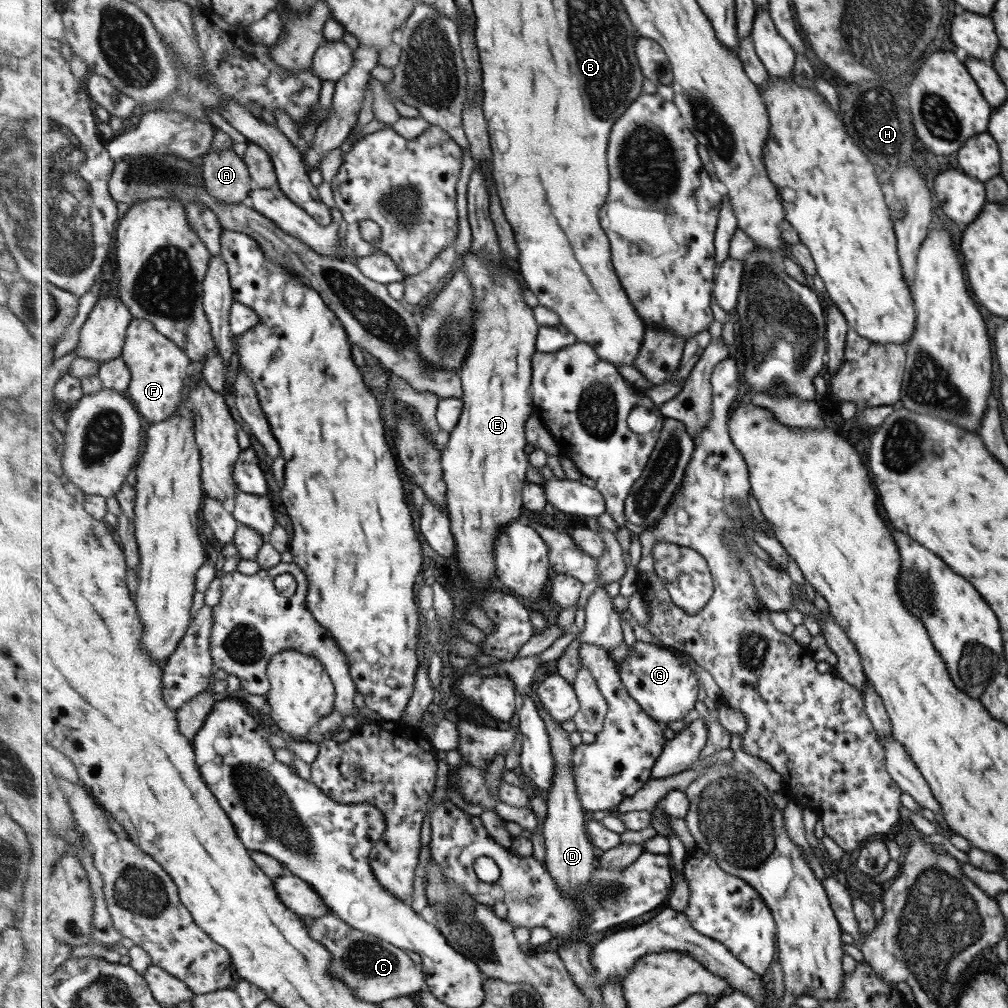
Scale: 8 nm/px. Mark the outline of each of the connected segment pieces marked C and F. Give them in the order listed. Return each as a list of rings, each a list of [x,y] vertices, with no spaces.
[[[335,914],[325,918],[304,918],[309,926],[310,934],[321,942],[334,955],[330,974],[334,978],[341,978],[365,1002],[379,1002],[405,997],[413,992],[419,992],[426,983],[426,974],[423,967],[417,966],[407,952],[402,948],[380,939],[373,934],[361,932],[353,928]]]
[[[134,318],[122,356],[132,375],[127,394],[142,416],[150,424],[157,424],[178,413],[192,365],[190,357],[178,343],[161,334],[155,323]]]

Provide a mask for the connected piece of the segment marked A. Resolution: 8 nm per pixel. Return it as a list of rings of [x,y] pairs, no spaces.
[[[233,149],[209,151],[202,164],[206,187],[220,201],[243,202],[255,188],[246,162]]]

